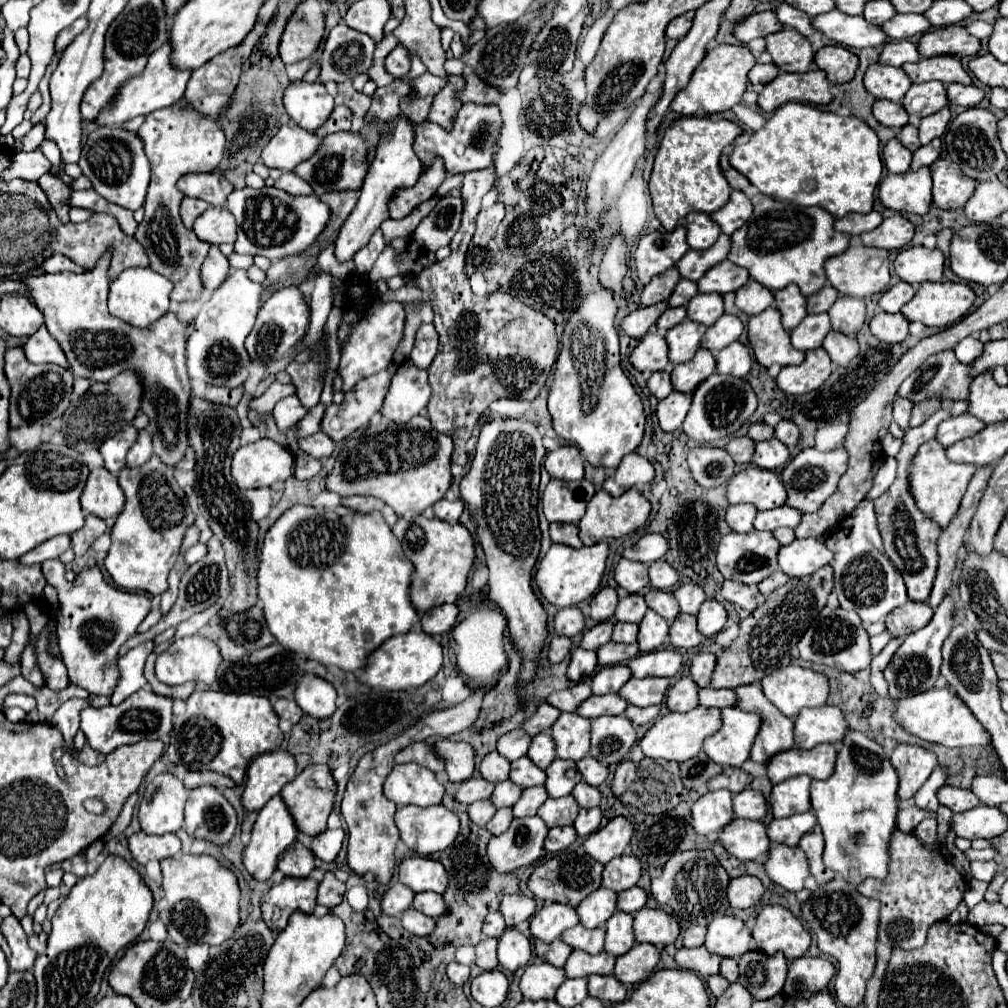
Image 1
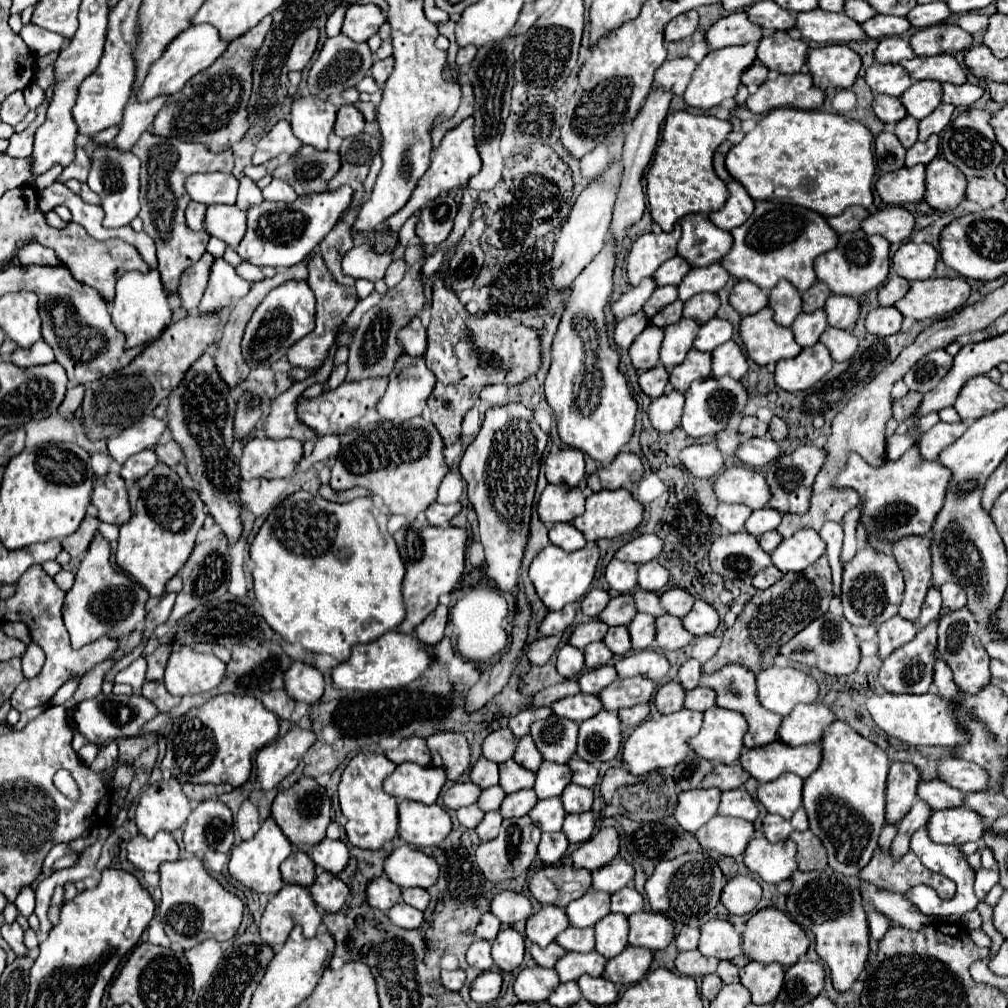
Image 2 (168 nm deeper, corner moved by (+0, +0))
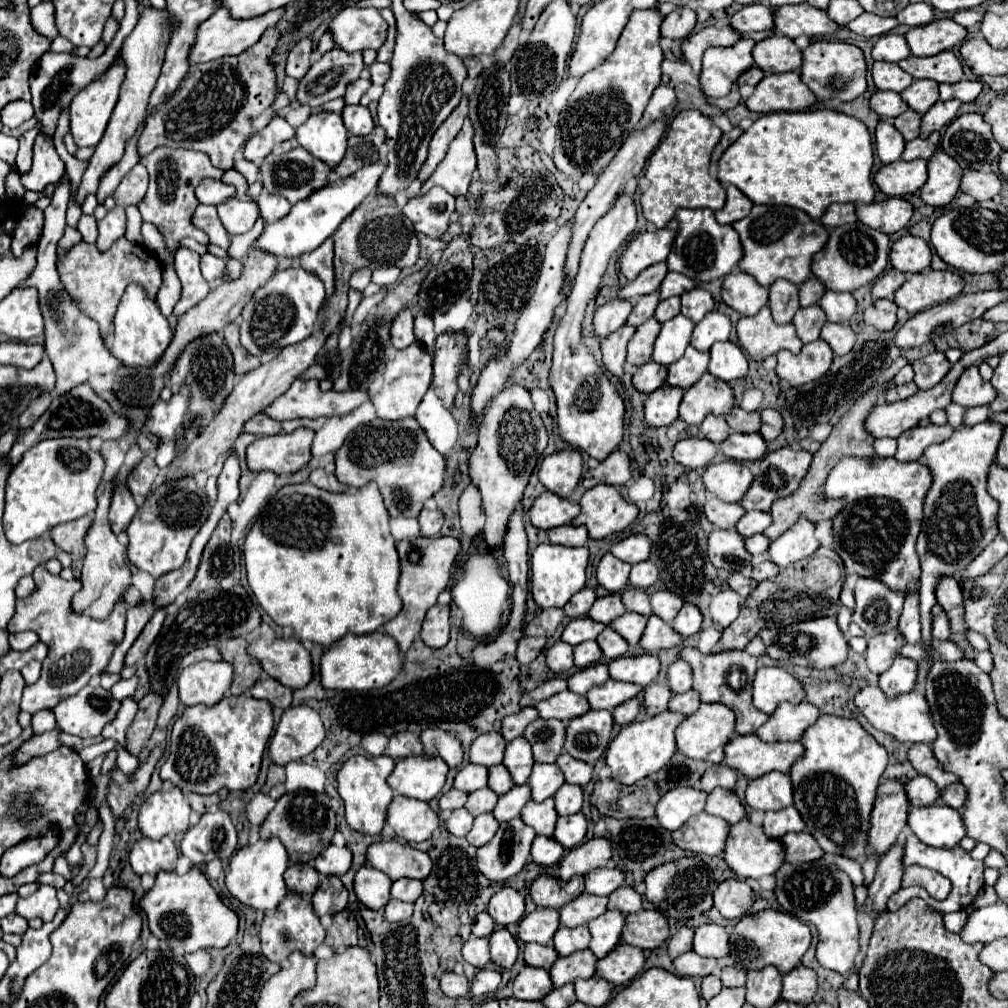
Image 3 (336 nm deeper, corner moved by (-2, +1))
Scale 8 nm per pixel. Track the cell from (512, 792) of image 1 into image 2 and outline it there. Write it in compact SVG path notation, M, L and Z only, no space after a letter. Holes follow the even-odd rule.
M493 785L489 789L485 789L477 801L477 805L483 809L483 811L497 811L501 807L505 799L505 791L501 789L501 785Z

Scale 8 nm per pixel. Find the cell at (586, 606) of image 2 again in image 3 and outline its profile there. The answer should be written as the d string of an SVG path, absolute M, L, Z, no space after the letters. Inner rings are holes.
M583 588L579 590L575 596L571 596L571 600L563 606L563 614L569 618L579 618L579 616L587 616L591 604L595 602L597 594L593 588Z

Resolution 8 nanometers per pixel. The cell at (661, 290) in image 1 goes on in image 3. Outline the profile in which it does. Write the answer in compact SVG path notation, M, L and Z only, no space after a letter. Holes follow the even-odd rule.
M609 300L603 306L599 306L593 314L593 328L599 338L609 336L617 328L621 328L631 312L633 304L625 300Z

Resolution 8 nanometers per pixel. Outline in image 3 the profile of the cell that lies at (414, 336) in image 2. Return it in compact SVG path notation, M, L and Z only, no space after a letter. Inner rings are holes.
M403 308L395 320L391 322L391 344L401 350L407 348L409 344L415 342L415 334L413 334L413 314L409 308Z

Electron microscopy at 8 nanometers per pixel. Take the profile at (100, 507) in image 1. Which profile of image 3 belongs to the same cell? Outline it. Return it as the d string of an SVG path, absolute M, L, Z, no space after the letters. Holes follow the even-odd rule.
M121 486L113 492L113 500L111 500L111 510L109 510L109 524L113 528L115 534L121 534L127 530L127 526L131 524L133 516L137 512L137 504L131 496L131 492Z

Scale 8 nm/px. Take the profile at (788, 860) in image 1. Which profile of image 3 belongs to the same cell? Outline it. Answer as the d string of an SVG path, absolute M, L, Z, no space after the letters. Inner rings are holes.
M749 818L729 826L723 858L737 878L761 878L775 874L783 864L783 846L779 840L765 836L761 826L753 826Z

